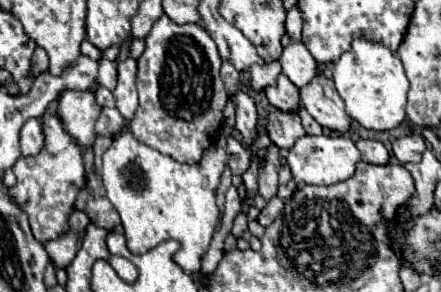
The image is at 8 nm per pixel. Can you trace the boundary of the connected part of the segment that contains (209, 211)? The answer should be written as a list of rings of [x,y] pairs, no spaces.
[[[129,130],[115,136],[111,148],[103,154],[101,180],[103,180],[109,202],[117,208],[121,216],[129,250],[133,254],[143,254],[165,240],[177,240],[181,244],[181,258],[175,258],[175,262],[187,274],[197,272],[201,268],[201,258],[205,256],[211,244],[211,238],[217,230],[217,224],[219,224],[219,208],[215,204],[215,192],[217,192],[225,166],[227,166],[227,156],[219,156],[219,148],[215,146],[207,148],[203,152],[203,158],[197,164],[181,164],[169,158],[167,154],[161,154],[137,142]]]

